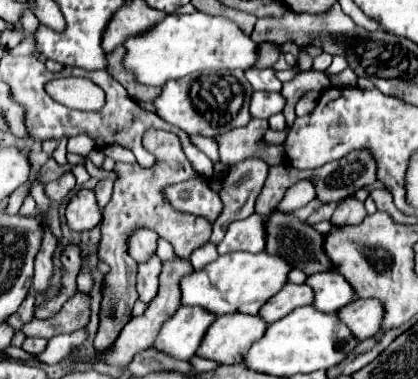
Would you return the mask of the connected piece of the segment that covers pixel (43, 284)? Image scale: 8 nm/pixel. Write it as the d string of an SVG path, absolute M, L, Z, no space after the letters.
M44 226L44 240L40 252L36 254L36 268L34 268L34 290L40 294L46 294L50 286L50 278L54 274L54 264L52 264L54 250L56 250L56 238Z

